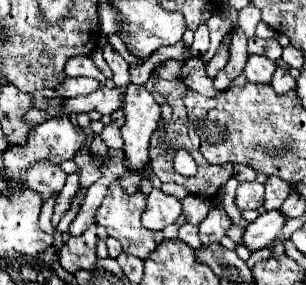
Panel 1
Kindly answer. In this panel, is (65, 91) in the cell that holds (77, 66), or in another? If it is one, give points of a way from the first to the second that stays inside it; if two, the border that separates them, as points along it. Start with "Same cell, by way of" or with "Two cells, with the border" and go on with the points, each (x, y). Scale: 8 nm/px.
Two cells, with the border (67, 76), (93, 77), (94, 79), (96, 79), (96, 81), (100, 82), (101, 86)

